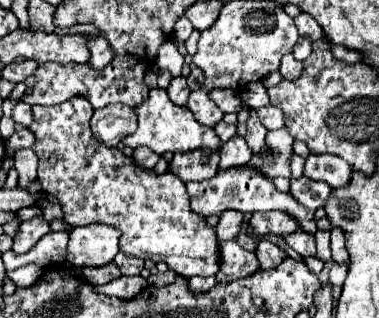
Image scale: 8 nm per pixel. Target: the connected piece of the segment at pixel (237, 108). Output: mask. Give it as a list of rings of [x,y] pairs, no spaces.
[[[214,89],[210,91],[210,99],[224,111],[224,113],[240,113],[244,109],[242,99],[230,89]]]

